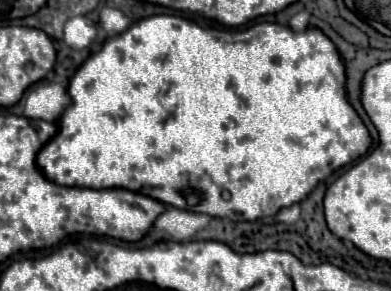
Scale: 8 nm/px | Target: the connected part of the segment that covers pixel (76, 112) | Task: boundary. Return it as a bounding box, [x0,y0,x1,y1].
[37,16,373,220]

